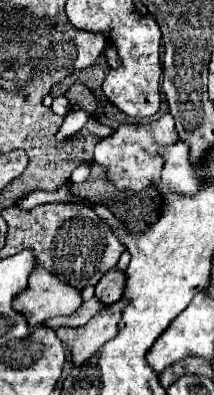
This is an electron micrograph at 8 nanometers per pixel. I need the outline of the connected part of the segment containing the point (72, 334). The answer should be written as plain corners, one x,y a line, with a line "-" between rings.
116,301
108,307
102,307
86,325
82,327
60,327
56,329
58,339
70,347
72,363
82,365
92,357
112,335
116,335
116,325
120,321
120,309
124,301

